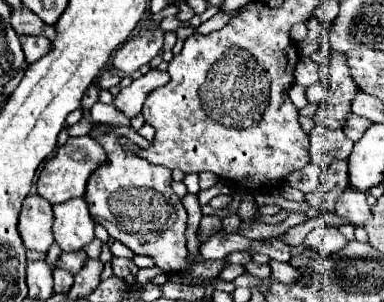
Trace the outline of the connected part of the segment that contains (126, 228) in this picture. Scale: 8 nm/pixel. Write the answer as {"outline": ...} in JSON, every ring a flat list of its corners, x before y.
{"outline":[[116,127,112,133,102,133,100,129,92,129,90,135,102,141,110,161,90,177,86,187,86,201,90,205,90,213,96,223,100,223,110,237,122,241,136,255,148,255,154,259,154,265,162,269,162,273,188,273,194,279,216,279,220,271,228,265,226,259,206,259,206,261,190,261,186,247,186,209,178,195,174,195,170,183,170,169,150,165,146,159,132,155,124,149,118,139,124,135,122,131,134,131,128,127]]}

